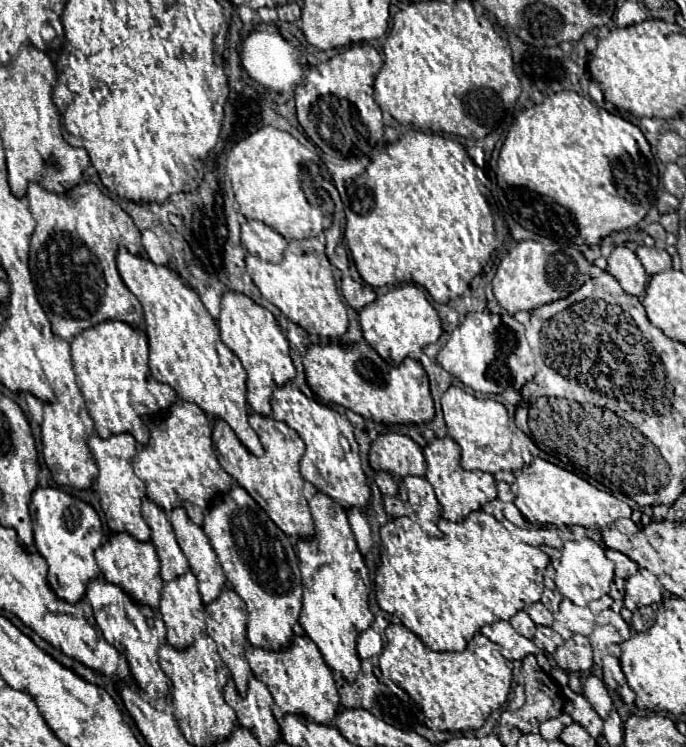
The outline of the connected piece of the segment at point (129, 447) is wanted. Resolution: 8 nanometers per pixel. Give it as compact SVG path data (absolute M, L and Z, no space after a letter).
M119 434L111 438L99 438L91 436L89 438L89 450L97 462L99 474L92 485L92 489L99 494L101 508L107 518L107 526L113 532L129 532L141 542L149 540L149 526L141 516L141 498L145 496L145 482L139 480L133 472L131 458L135 454L135 438L129 434Z

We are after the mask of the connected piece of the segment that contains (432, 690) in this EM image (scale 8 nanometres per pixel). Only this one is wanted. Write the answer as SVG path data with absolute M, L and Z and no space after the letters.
M389 624L385 630L387 644L379 658L381 672L391 678L421 706L435 730L477 730L493 710L508 700L511 690L511 664L481 632L473 636L463 652L433 652L403 624Z

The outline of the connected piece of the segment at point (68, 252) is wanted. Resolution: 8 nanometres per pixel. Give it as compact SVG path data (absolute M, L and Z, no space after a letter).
M31 182L27 198L29 210L37 220L31 236L29 270L53 334L71 340L103 320L123 320L141 328L143 306L123 284L115 266L119 244L127 246L131 254L145 254L141 232L133 218L93 182L81 182L67 194L51 194L37 182Z

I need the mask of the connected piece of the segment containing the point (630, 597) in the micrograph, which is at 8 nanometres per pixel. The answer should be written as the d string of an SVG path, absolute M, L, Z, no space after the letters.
M639 568L635 576L627 580L625 586L625 606L633 612L639 606L649 606L659 602L663 596L663 586L651 572Z

